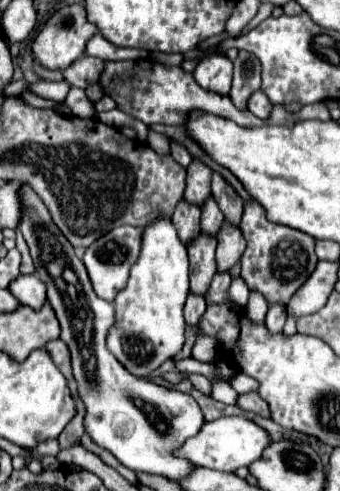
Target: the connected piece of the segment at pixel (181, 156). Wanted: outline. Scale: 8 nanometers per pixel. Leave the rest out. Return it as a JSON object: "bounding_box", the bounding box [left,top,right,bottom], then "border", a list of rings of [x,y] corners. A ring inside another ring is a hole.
{"bounding_box":[170,141,190,167],"border":[[[170,141],[170,155],[172,155],[180,165],[184,165],[184,167],[190,165],[190,153],[186,151],[186,147],[184,147],[182,143]]]}

